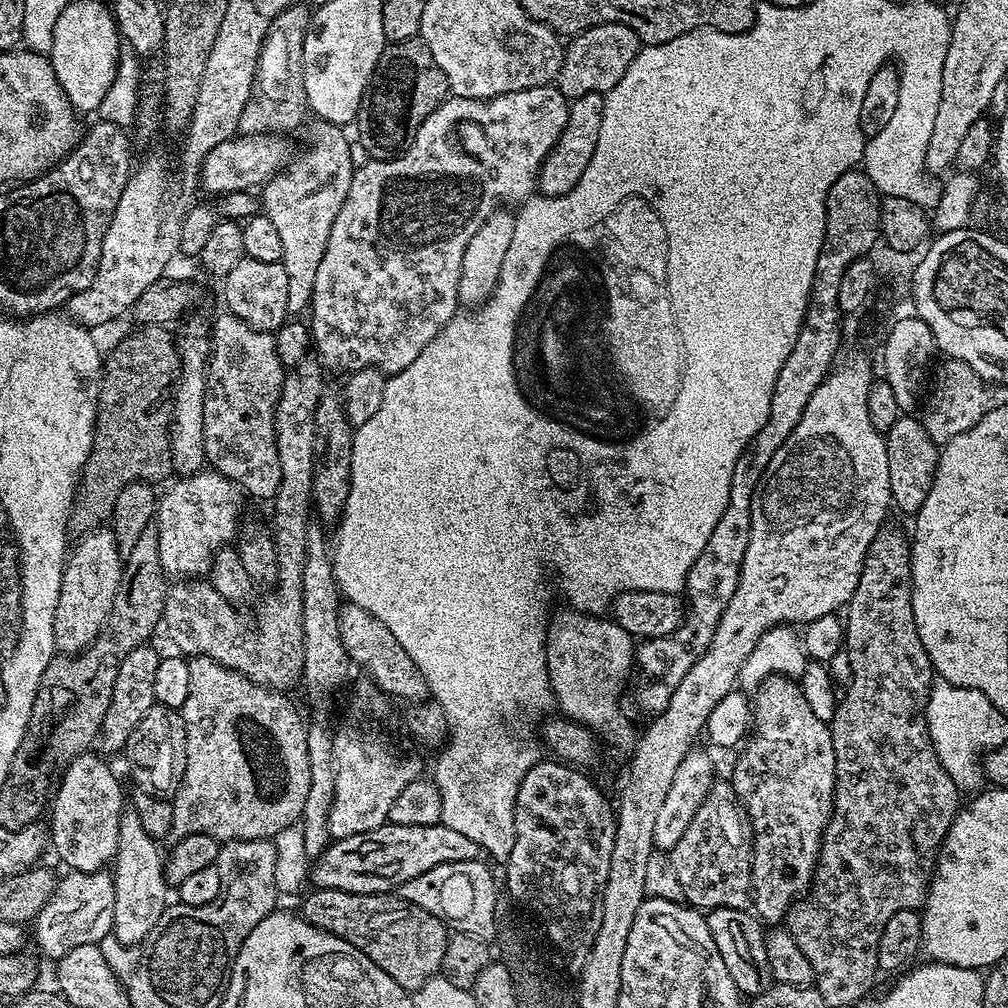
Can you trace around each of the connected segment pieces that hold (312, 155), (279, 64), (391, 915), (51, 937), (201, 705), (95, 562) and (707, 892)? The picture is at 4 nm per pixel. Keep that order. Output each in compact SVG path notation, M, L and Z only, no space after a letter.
M319 118L307 125L308 145L304 153L297 155L284 171L271 176L262 188L263 215L274 222L282 238L280 263L286 270L286 306L289 313L307 313L314 294L314 277L322 254L326 254L326 242L330 242L330 226L350 194L352 174L358 165L352 161L352 144L344 137L345 129Z
M298 2L294 6L282 10L282 14L278 14L270 22L270 30L262 42L252 93L246 102L246 110L242 110L239 135L292 134L300 123L302 123L301 125L305 123L304 115L307 117L310 109L306 98L302 46L310 21L312 21L310 8L307 8L304 2Z
M333 888L309 891L303 900L302 915L306 922L362 950L374 966L386 970L386 974L390 974L390 978L406 991L415 994L427 980L440 972L450 929L445 921L422 910L422 906L406 902L399 894L359 896Z
M108 870L99 872L74 872L65 871L56 882L56 889L46 902L44 909L36 915L34 927L36 927L36 944L40 947L40 952L44 956L49 956L52 962L61 960L70 950L77 946L86 946L87 944L99 944L102 938L106 938L112 930L114 922L114 882L113 873Z
M194 656L188 660L190 666L190 694L184 705L178 709L186 726L186 746L182 757L182 771L178 776L178 783L174 795L171 797L172 805L172 831L173 841L180 840L190 834L210 834L215 840L227 842L230 840L272 840L279 832L286 830L286 826L297 823L304 815L306 797L310 795L310 754L306 750L308 729L306 720L300 717L300 712L287 700L284 692L273 692L261 684L250 682L242 674L229 668L223 668L208 656Z
M111 527L97 528L100 529L86 533L77 544L75 541L64 566L58 606L54 610L56 646L64 654L83 652L96 640L107 622L118 593L122 571L120 548Z
M720 782L713 783L712 788L708 791L708 797L705 798L698 806L698 810L694 814L694 818L690 822L690 826L686 826L686 834L682 834L682 838L678 838L678 846L674 846L671 850L671 858L674 862L674 870L678 874L678 882L682 886L682 894L684 900L693 908L707 910L709 908L748 908L752 903L752 829L746 823L746 817L737 801L736 792L732 789L731 783Z

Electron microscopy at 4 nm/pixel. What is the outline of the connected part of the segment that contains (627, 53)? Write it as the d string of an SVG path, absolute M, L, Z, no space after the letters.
M599 24L593 28L586 29L579 36L573 36L567 41L560 73L556 75L554 84L559 88L560 93L570 102L584 94L605 93L630 70L630 62L639 54L642 41L630 26L621 24Z

